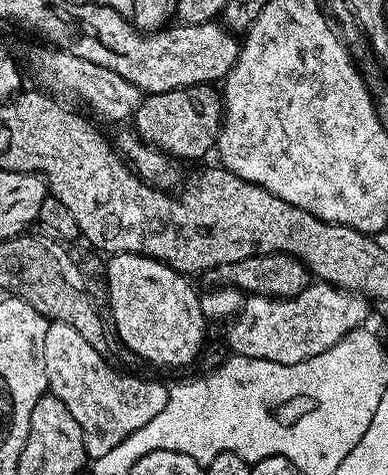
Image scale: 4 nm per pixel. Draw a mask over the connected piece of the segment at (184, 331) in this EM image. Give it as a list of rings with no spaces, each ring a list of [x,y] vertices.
[[[112,254],[106,259],[107,262],[107,298],[111,301],[111,318],[113,330],[119,333],[119,338],[136,354],[139,358],[144,358],[147,362],[152,362],[155,366],[187,366],[199,353],[203,350],[203,337],[207,334],[209,323],[201,312],[201,304],[199,303],[200,291],[194,290],[190,286],[188,279],[179,271],[174,270],[171,266],[167,266],[164,262],[159,262],[156,258],[147,258],[144,254]]]

